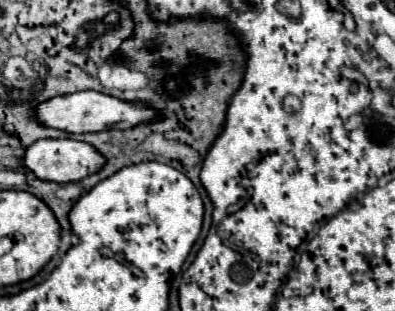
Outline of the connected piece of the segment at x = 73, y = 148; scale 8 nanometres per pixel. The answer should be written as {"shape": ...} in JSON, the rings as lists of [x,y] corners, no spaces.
{"shape":[[[39,139],[25,149],[21,157],[21,165],[27,167],[37,179],[41,181],[55,181],[55,183],[71,183],[81,181],[87,175],[93,175],[103,165],[103,157],[89,145],[73,139]]]}

